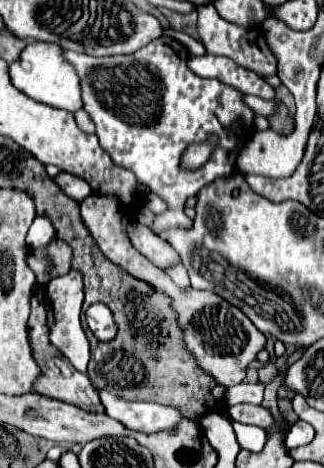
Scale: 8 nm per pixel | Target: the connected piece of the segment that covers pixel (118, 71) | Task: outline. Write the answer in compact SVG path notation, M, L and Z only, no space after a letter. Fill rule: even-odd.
M166 35L150 41L146 47L138 49L132 55L98 59L68 49L62 49L62 55L74 65L80 77L84 111L96 125L96 135L102 149L110 153L116 165L132 171L140 183L148 185L150 191L168 205L168 211L154 217L154 223L150 227L152 233L160 235L168 229L190 229L192 219L184 213L186 199L190 195L196 195L204 185L216 179L232 177L234 169L238 173L238 167L234 167L234 147L238 157L244 143L256 129L256 113L250 107L244 107L242 115L238 117L240 125L232 133L218 121L214 113L214 101L222 99L222 95L234 95L236 99L242 97L242 93L218 79L202 79L192 73L188 69L190 53L186 51L186 47ZM210 133L216 133L220 137L218 163L206 163L196 171L182 171L178 165L184 147L192 141L204 141Z

